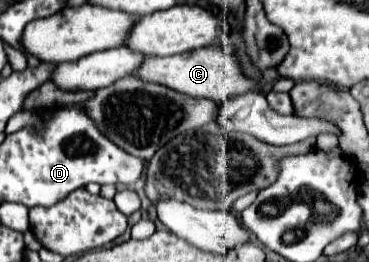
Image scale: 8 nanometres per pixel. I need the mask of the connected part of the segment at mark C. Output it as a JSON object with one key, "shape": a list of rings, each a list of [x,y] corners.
{"shape":[[[205,46],[205,48],[197,48],[191,52],[173,54],[165,58],[145,58],[145,64],[137,68],[135,78],[149,80],[153,84],[165,84],[175,92],[185,92],[187,96],[193,98],[209,98],[215,102],[237,96],[241,92],[249,92],[255,86],[253,80],[243,76],[237,58],[219,46]]]}

